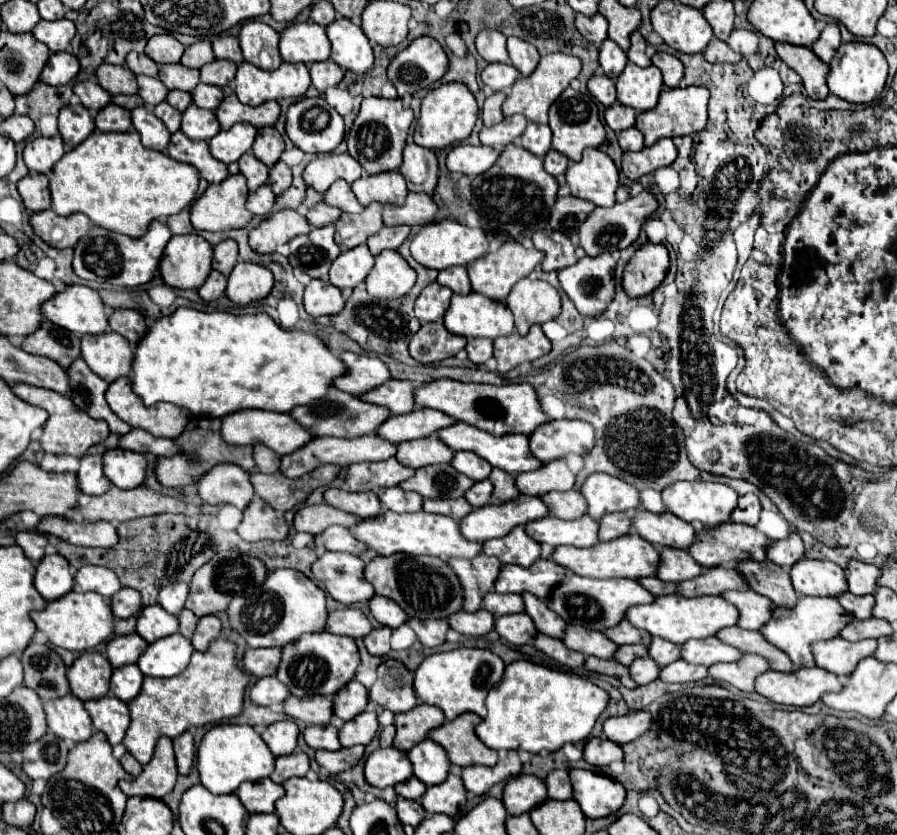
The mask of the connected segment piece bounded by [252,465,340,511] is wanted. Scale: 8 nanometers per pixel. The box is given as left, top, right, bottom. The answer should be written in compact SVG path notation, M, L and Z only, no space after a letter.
M318 465L312 473L300 479L288 479L282 473L260 473L252 471L254 491L276 511L288 511L306 501L306 497L322 485L328 485L336 473L338 465Z

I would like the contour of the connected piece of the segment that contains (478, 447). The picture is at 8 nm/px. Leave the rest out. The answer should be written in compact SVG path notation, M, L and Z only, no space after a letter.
M454 423L454 427L446 427L442 431L436 431L436 435L450 449L478 453L478 457L486 459L492 467L508 471L510 475L518 475L518 473L524 473L524 471L534 471L542 465L528 449L528 435L500 435L500 437L494 437L494 435L486 435L486 431L478 431L478 427L470 427L466 423Z

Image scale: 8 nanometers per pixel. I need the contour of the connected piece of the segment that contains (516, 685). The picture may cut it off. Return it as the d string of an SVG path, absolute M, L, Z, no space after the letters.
M514 661L506 667L500 685L488 693L488 715L476 727L476 735L486 747L496 751L558 751L566 743L584 741L594 729L598 717L606 711L608 703L610 695L588 679L530 661Z

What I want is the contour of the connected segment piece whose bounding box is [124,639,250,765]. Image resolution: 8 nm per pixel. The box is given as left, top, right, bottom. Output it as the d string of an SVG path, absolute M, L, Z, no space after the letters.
M214 639L208 651L194 651L190 667L176 677L148 679L136 699L128 703L132 723L126 731L126 749L146 765L152 759L158 737L166 735L176 739L190 727L202 727L208 723L220 723L232 719L244 711L244 691L250 683L250 675L236 663L236 645L226 639Z

